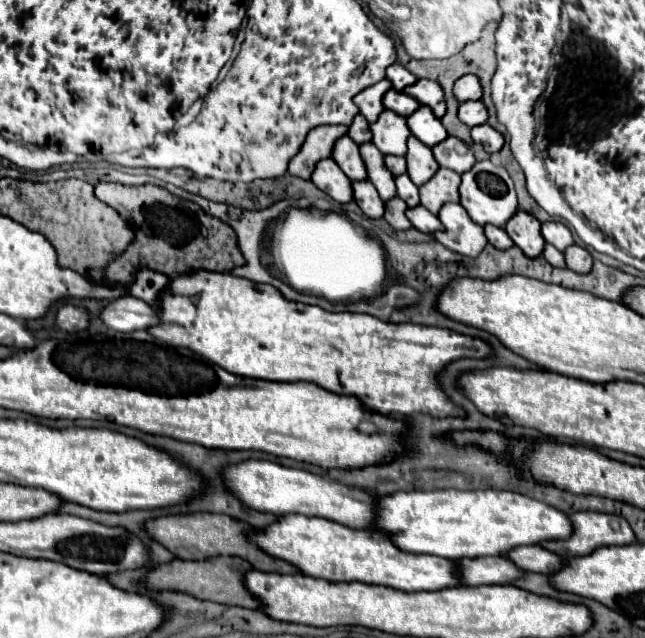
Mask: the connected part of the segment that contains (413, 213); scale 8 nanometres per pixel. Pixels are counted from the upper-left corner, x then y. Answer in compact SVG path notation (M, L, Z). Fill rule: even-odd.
M418 205L418 207L412 207L412 209L408 209L406 211L406 217L410 219L410 223L418 229L418 231L422 231L422 233L434 233L434 231L440 231L440 227L442 227L442 223L440 223L440 219L436 217L436 215L432 215L426 207L422 207L422 205Z

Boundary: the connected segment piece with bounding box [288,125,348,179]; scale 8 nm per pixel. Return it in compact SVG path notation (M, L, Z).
M320 125L316 129L312 129L308 133L304 145L300 147L298 155L290 161L288 173L296 175L300 179L310 179L316 163L320 159L330 157L336 139L346 135L346 131L348 131L348 127L344 127L344 125Z

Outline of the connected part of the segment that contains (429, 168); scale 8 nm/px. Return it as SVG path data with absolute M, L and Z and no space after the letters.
M408 137L406 161L408 161L408 177L418 187L422 183L426 183L440 169L432 155L432 149L428 145L420 143L416 137Z

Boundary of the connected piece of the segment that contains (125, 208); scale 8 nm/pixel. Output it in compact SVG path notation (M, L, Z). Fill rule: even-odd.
M98 183L94 187L94 195L100 201L114 207L134 231L134 239L126 247L126 251L122 255L116 255L104 267L104 279L112 283L130 285L134 271L142 265L160 271L168 277L198 271L198 269L230 271L238 265L244 265L244 257L238 249L236 233L232 231L232 227L206 215L192 201L184 201L158 185L128 187L120 183Z

